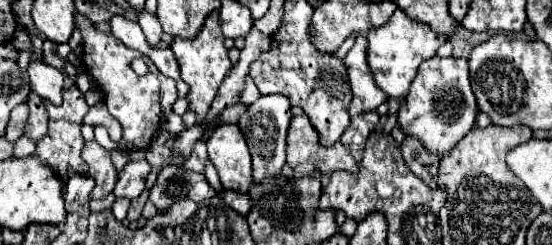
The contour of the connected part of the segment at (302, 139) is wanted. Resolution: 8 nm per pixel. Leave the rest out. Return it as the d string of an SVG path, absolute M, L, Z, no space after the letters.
M305 115L291 119L287 135L287 165L295 171L295 177L311 175L313 169L319 169L325 175L339 169L349 173L359 171L357 161L345 145L337 141L333 147L323 147L319 143L317 131Z

